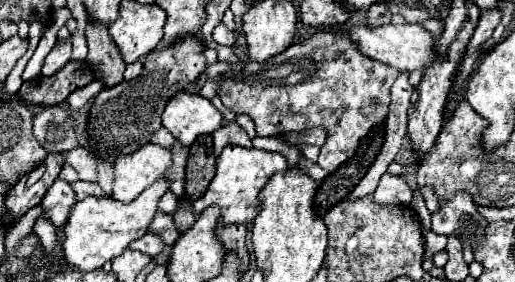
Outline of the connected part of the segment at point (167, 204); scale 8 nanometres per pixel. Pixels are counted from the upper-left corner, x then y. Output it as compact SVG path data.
M168 190L168 192L162 196L162 200L160 200L160 210L162 210L162 212L168 212L168 214L174 214L176 204L178 204L178 198L174 196L174 192Z

